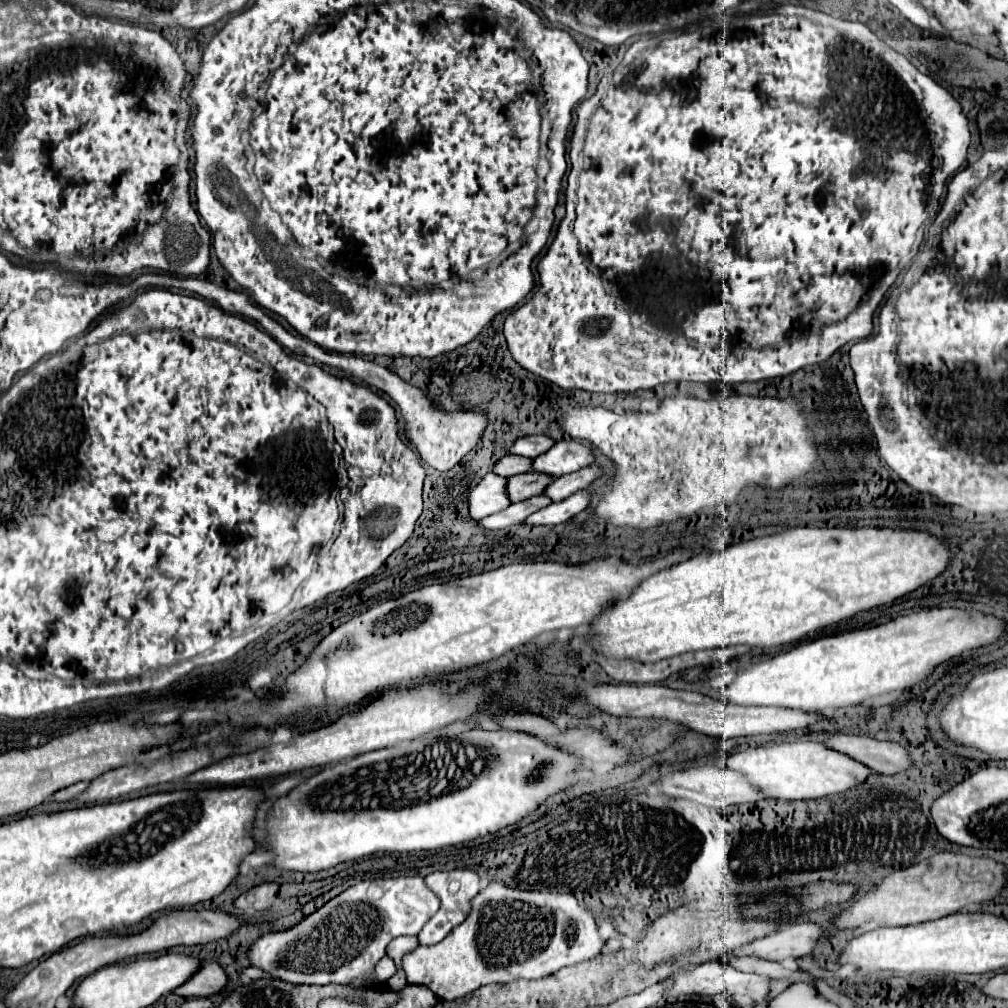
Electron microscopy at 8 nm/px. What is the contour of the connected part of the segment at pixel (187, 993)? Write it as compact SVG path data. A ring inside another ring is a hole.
M203 960L199 970L185 984L181 984L175 990L175 994L185 998L193 998L193 996L203 998L203 996L219 992L225 986L225 982L227 982L227 976L223 968L213 960Z

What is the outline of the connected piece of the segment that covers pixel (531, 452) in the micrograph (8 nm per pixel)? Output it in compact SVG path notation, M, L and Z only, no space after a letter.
M521 436L507 448L507 452L517 454L517 456L525 456L525 458L537 458L539 454L547 452L553 444L555 442L547 436Z

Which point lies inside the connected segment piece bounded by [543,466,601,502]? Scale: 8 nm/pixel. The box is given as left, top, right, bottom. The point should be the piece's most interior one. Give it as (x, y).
(560, 488)

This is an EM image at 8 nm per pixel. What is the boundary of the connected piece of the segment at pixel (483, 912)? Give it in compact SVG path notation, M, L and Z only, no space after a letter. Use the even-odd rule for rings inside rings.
M495 880L471 900L471 912L459 928L451 930L439 944L417 946L413 952L407 952L401 958L401 966L407 982L425 984L441 1000L455 1000L467 996L467 990L477 990L483 984L551 976L563 966L597 958L603 946L605 940L599 934L593 912L571 892L521 890ZM519 902L523 902L521 906L539 906L545 910L539 912L539 920L533 920L533 916L525 916L523 910L515 912L513 906L519 906ZM547 910L553 920L549 920ZM511 918L517 918L513 928L507 926Z

